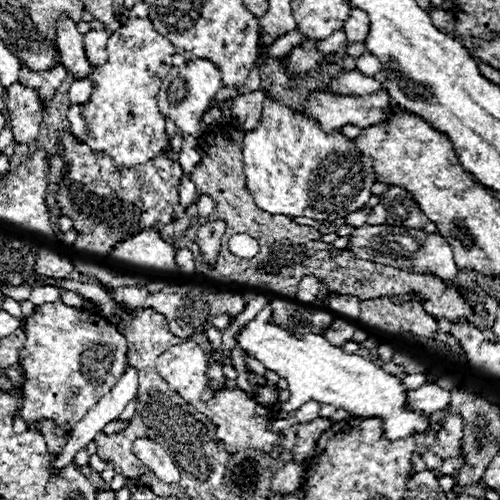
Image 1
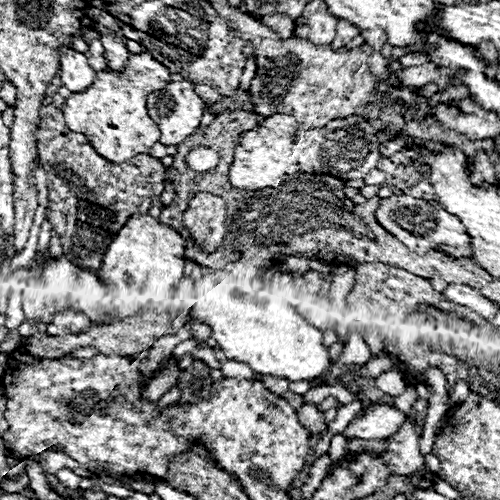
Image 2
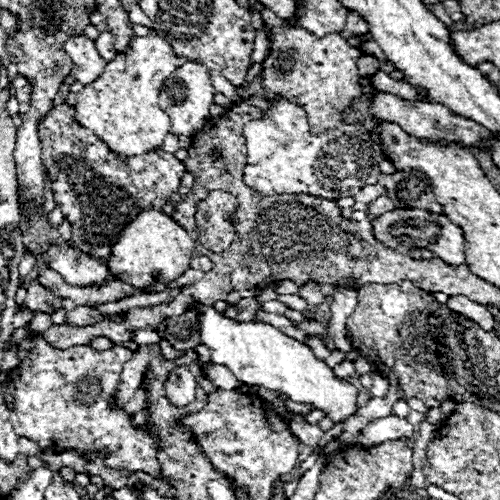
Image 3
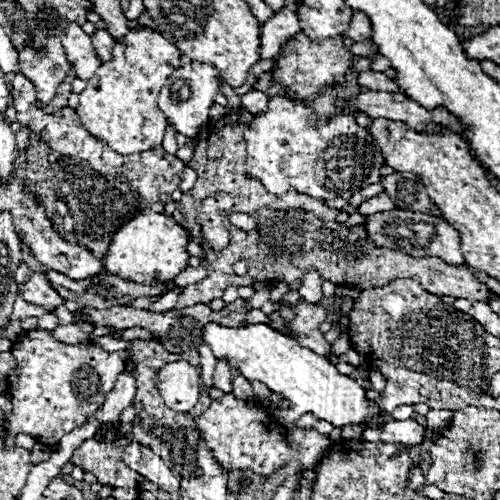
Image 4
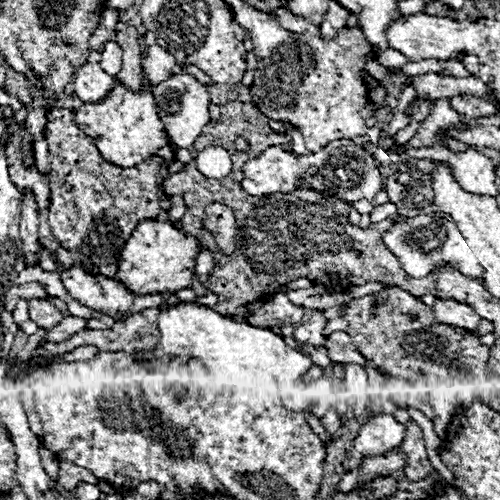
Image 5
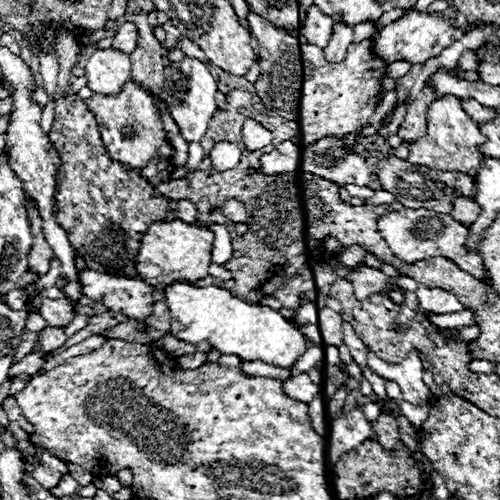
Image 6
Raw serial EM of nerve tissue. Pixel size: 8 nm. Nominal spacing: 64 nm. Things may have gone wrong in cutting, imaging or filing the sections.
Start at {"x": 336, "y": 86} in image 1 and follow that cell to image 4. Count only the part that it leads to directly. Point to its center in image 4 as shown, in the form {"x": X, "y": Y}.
{"x": 373, "y": 81}

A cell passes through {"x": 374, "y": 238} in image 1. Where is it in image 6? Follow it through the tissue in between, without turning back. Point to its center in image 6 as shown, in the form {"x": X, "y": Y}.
{"x": 420, "y": 233}

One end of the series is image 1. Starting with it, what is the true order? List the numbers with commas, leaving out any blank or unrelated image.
1, 4, 3, 2, 5, 6

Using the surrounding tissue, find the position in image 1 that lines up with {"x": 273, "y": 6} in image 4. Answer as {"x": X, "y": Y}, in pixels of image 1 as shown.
{"x": 265, "y": 0}

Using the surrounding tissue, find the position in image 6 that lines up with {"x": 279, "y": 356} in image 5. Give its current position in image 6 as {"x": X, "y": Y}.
{"x": 287, "y": 336}

